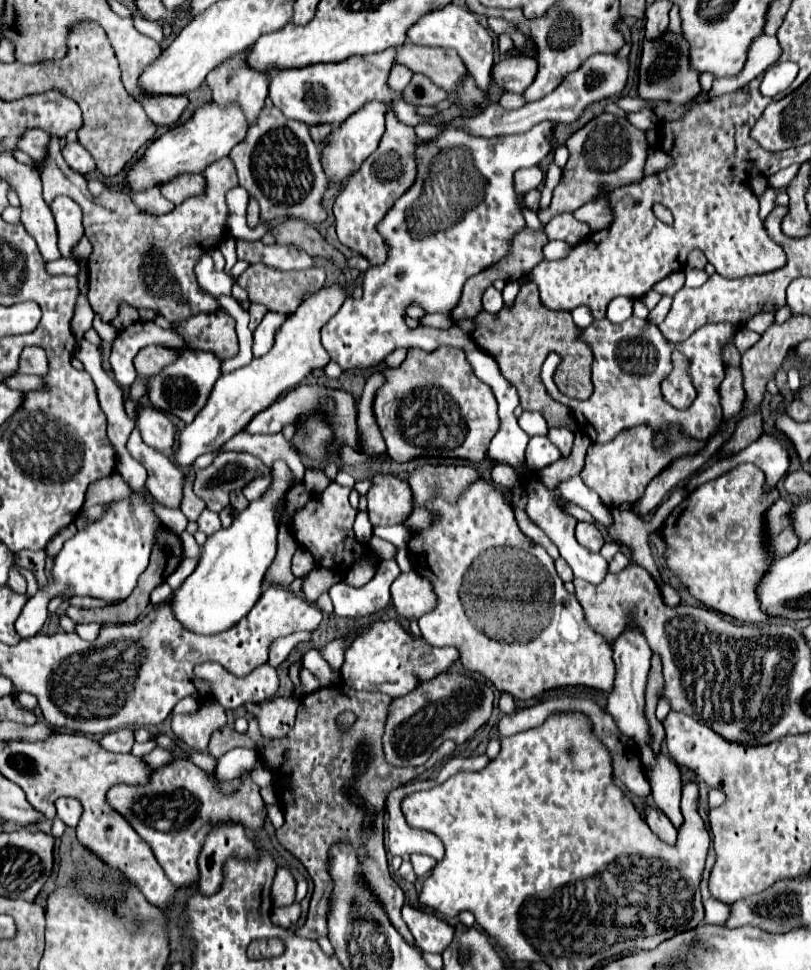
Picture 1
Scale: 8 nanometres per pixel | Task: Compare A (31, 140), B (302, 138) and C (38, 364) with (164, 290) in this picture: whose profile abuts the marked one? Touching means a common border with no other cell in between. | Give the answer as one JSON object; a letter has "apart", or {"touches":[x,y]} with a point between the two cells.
{"A":{"touches":[47,149]},"B":{"touches":[235,169]},"C":"apart"}

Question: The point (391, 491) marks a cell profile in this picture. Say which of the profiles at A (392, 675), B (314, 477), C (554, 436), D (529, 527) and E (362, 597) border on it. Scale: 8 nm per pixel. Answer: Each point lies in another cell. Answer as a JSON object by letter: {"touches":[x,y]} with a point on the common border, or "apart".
{"A":"apart","B":"apart","C":"apart","D":"apart","E":"apart"}

